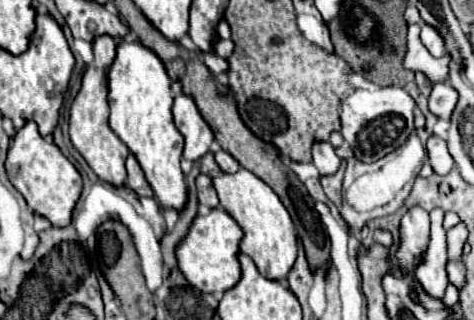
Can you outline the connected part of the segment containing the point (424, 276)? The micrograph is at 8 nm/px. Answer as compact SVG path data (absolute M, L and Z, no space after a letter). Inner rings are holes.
M433 209L429 213L431 217L431 241L429 241L429 249L425 253L425 263L417 267L417 279L421 281L423 289L431 295L431 297L443 297L445 295L445 287L449 283L447 279L447 233L443 229L443 211L441 209Z

